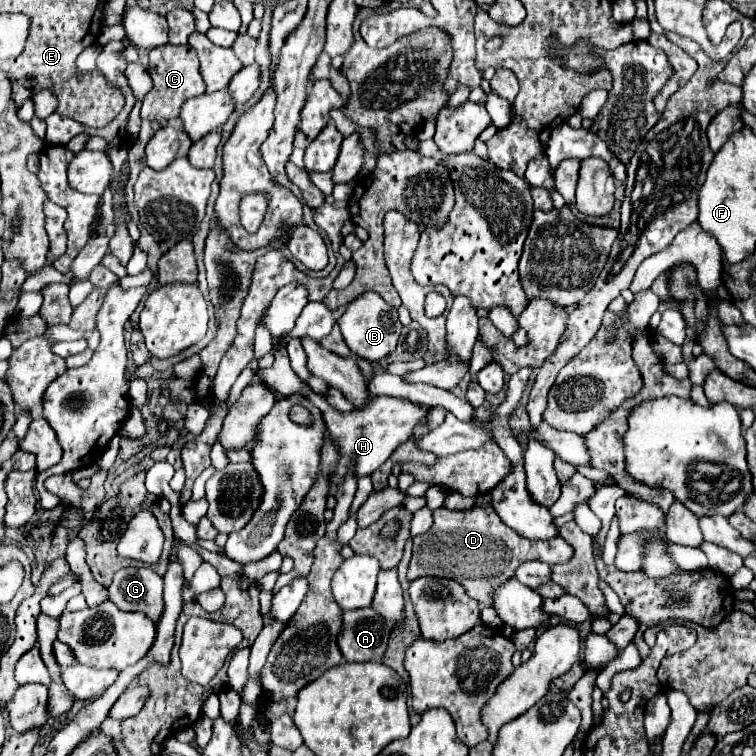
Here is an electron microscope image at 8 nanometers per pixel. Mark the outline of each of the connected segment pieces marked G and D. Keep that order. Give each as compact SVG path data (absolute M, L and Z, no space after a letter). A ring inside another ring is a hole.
M122 568L116 576L110 592L110 602L126 612L144 612L152 620L158 620L164 610L162 600L164 580L150 568Z
M482 504L470 510L434 510L434 524L428 532L414 538L412 560L408 568L408 580L416 580L422 576L438 576L458 582L470 598L474 598L482 606L490 606L490 592L510 580L522 564L522 560L540 560L546 564L566 564L570 562L574 550L572 546L558 534L550 540L526 540L510 528L506 528L490 504Z

